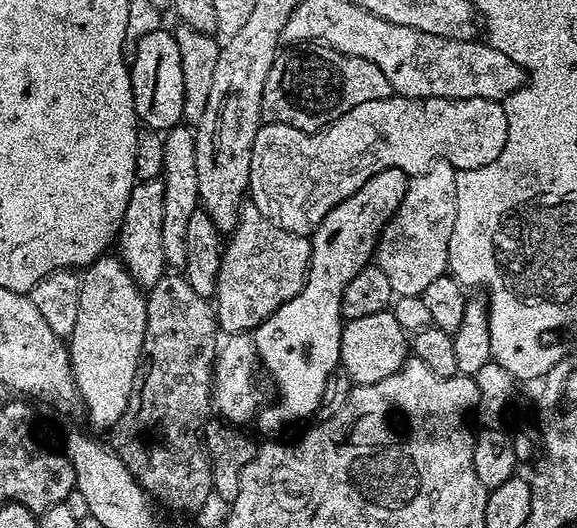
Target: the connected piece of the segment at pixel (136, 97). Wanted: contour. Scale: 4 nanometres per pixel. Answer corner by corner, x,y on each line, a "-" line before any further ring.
165,28
149,32
134,43
129,62
132,103
138,121
148,129
164,132
178,125
183,112
183,71
179,46
174,35

